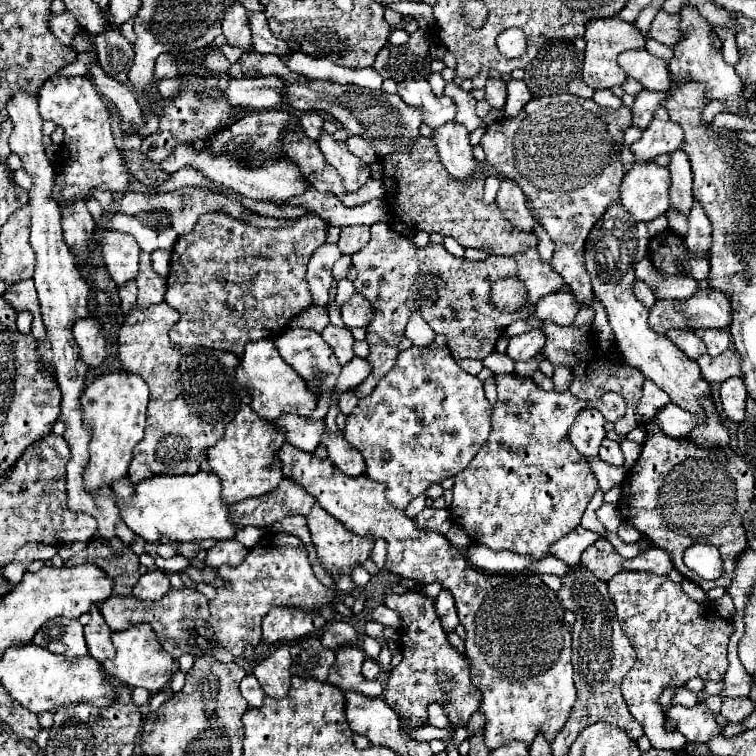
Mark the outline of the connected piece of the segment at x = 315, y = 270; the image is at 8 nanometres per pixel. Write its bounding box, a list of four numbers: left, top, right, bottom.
[307,243,341,307]

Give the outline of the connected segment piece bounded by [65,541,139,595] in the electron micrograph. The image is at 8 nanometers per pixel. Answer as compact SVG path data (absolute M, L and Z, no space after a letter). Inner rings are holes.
M91 541L87 549L65 561L67 567L75 567L83 563L93 563L115 579L113 595L131 595L133 583L139 579L139 557L131 547L125 547L123 551L115 551L113 547L101 541Z

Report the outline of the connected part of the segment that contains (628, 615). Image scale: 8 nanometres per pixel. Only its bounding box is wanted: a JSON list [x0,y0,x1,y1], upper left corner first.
[607,571,735,751]

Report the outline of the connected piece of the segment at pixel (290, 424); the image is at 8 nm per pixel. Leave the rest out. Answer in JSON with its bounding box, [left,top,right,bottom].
[271,415,325,451]

